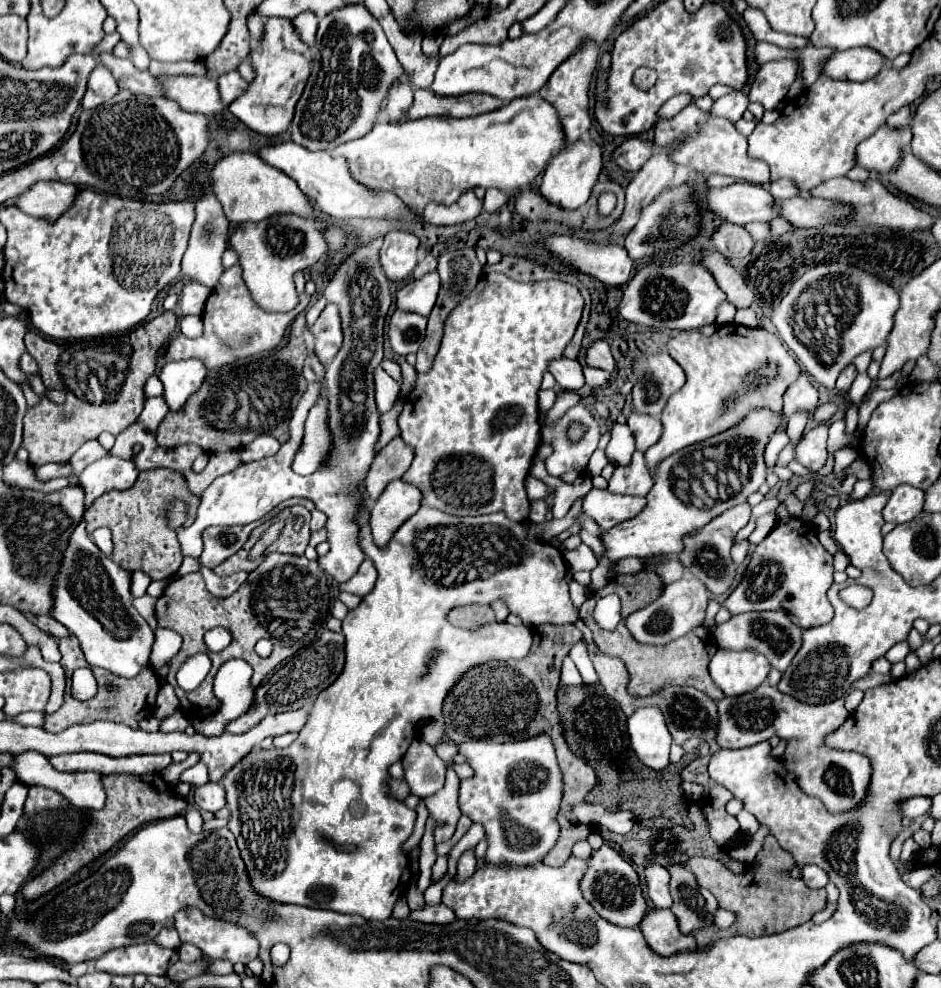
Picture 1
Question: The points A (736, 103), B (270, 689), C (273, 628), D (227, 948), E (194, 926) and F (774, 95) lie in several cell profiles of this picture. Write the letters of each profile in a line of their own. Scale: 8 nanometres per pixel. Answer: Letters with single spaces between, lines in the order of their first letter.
A
B
C
D E
F

